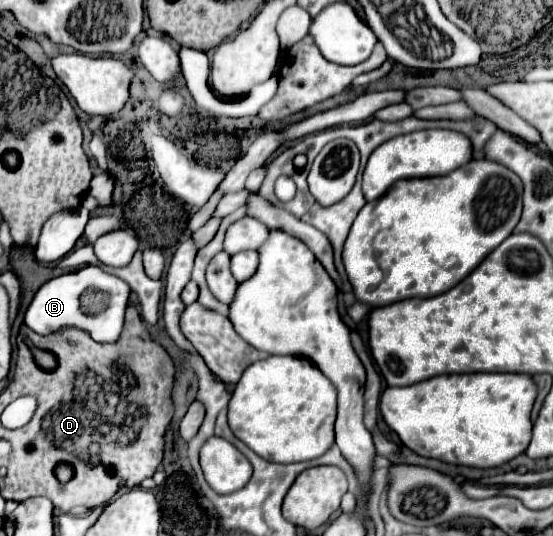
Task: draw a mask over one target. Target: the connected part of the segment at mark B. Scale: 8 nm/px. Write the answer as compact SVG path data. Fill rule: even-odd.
M84 266L76 272L62 274L48 280L34 296L24 322L36 334L52 334L62 328L80 328L100 344L112 344L120 338L124 326L124 312L128 306L130 286L100 266ZM84 314L84 318L80 318Z

